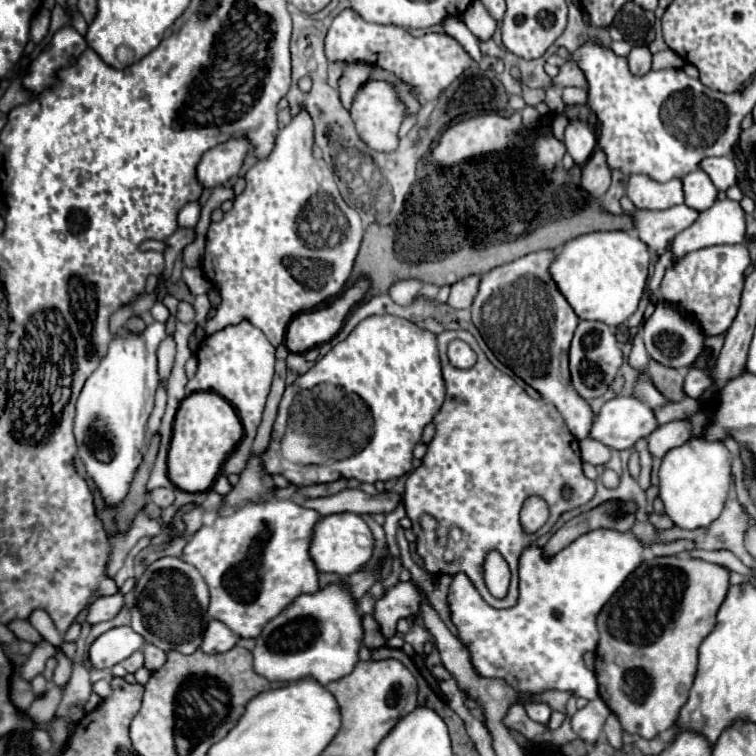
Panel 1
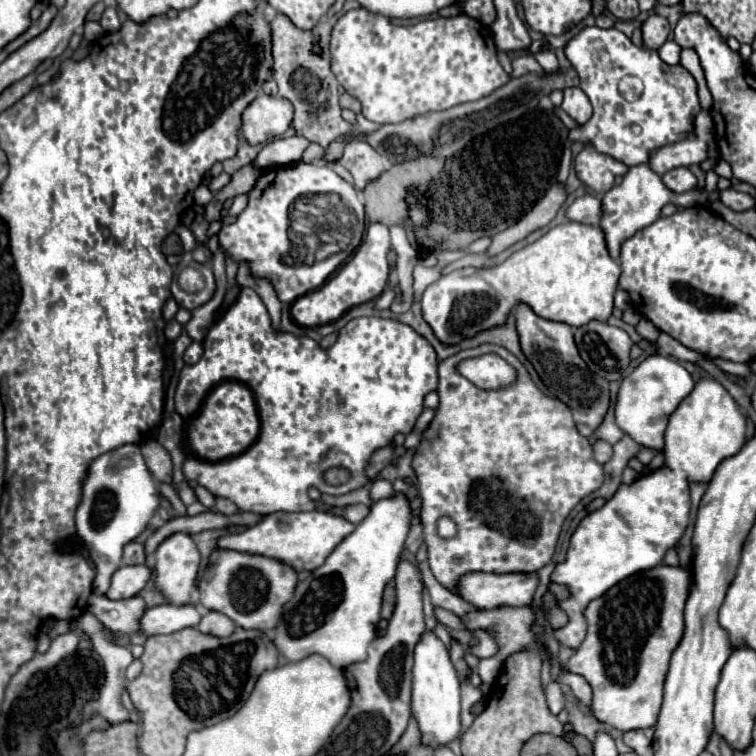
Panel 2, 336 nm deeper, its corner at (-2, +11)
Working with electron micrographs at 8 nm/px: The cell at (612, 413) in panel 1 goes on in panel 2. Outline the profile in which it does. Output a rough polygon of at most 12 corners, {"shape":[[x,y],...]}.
{"shape":[[653,354],[621,382],[615,422],[661,450],[671,414],[695,388],[675,358]]}

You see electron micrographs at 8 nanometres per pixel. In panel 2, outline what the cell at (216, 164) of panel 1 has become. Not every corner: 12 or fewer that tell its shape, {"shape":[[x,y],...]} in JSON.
{"shape":[[261,94],[243,112],[251,146],[289,128],[289,100]]}

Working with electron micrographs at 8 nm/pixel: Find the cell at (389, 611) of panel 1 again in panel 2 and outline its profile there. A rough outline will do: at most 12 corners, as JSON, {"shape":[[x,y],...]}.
{"shape":[[469,572],[457,594],[481,610],[529,606],[535,574]]}

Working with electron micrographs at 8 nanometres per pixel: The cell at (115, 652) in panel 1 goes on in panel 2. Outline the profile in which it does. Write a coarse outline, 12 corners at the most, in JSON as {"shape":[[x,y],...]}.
{"shape":[[161,604],[145,610],[139,634],[157,636],[197,626],[203,610]]}

